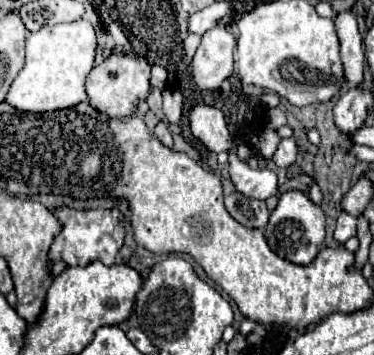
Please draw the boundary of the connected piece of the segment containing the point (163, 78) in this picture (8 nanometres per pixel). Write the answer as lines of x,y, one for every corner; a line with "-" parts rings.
153,65
151,67
151,85
163,89
166,86
167,82
167,71
158,65

